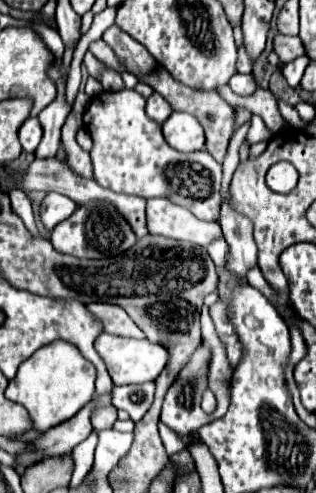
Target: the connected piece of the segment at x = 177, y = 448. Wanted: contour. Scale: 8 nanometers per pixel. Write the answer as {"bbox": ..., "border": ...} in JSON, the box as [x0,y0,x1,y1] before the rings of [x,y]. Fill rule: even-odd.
{"bbox":[158,421,186,455],"border":[[[162,421],[158,423],[158,429],[160,429],[160,437],[162,437],[162,443],[164,443],[168,455],[174,455],[174,453],[180,453],[182,449],[186,449],[186,445],[182,443],[182,437],[176,431],[168,429]]]}

